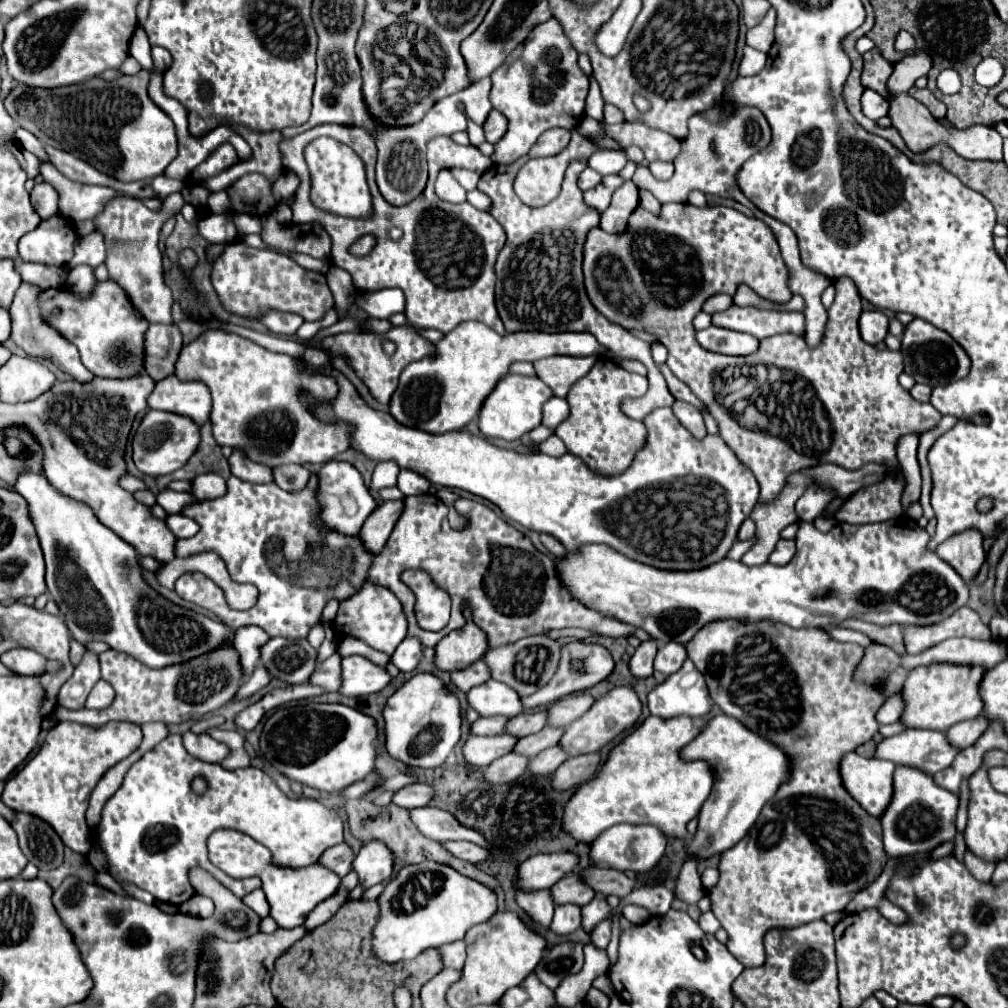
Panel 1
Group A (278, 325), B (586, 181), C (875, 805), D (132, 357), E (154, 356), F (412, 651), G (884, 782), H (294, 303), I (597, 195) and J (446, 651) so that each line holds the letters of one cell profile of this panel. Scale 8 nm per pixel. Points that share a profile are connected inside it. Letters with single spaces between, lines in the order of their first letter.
A
B
C G
D
E
F
H
I
J

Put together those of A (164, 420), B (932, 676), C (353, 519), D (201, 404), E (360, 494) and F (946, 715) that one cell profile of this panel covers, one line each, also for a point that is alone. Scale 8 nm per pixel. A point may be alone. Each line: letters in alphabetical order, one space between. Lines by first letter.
A
B F
C E
D

